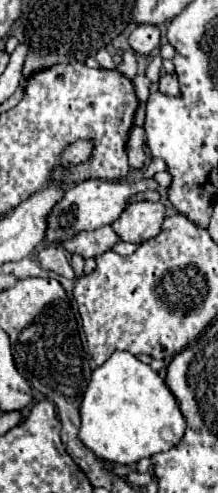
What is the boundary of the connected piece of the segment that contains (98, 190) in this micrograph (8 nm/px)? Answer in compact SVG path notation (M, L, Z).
M87 179L73 187L69 187L63 195L63 199L55 205L53 213L49 215L49 227L47 227L47 243L61 245L63 239L69 239L75 235L75 231L93 231L103 225L109 225L119 219L119 215L129 205L129 199L137 193L155 191L157 183L153 179L141 179L141 181L107 181L107 179Z

